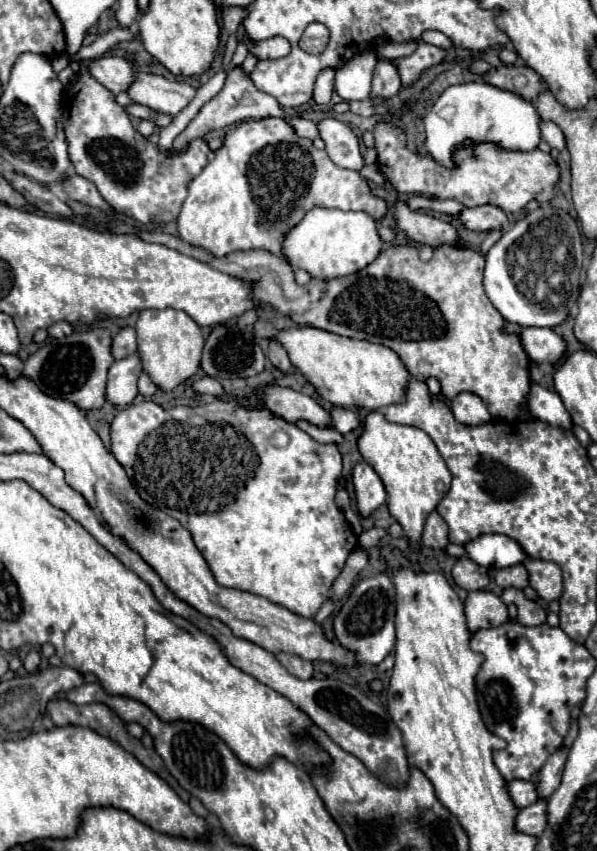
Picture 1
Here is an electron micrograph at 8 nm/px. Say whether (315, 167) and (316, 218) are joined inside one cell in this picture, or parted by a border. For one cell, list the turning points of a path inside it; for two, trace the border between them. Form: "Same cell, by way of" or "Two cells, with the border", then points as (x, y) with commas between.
Two cells, with the border (284, 241), (285, 233), (288, 233), (289, 229), (295, 227), (303, 219), (305, 213), (308, 213), (309, 209), (313, 207), (319, 206), (356, 211)

